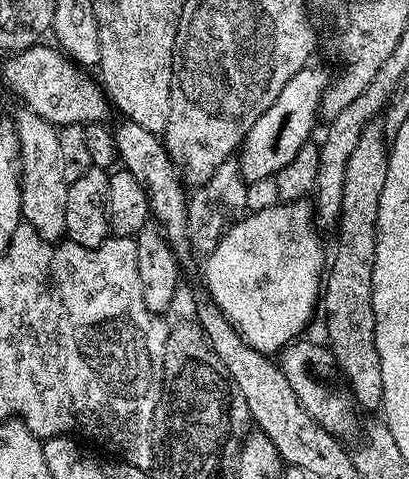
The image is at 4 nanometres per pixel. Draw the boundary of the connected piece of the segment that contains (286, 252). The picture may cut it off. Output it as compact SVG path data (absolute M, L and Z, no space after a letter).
M304 200L285 202L271 206L265 210L251 211L251 213L247 215L249 218L244 218L241 222L239 222L239 220L233 221L231 225L225 229L216 247L206 256L208 267L204 270L204 282L208 285L207 297L236 325L237 332L240 333L251 346L269 356L275 355L293 340L299 339L301 335L303 335L300 333L307 328L308 321L312 318L312 313L314 313L315 310L317 313L318 303L322 298L322 279L326 274L326 250L324 254L324 248L320 244L319 238L321 235L318 233L318 227L314 221L313 207L309 205L309 203L307 206L306 203L308 202Z

